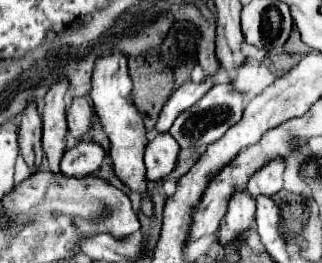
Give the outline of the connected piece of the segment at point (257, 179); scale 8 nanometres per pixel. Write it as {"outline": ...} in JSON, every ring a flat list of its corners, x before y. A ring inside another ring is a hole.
{"outline":[[270,161,270,165,258,169,246,183,246,191,252,197,258,195,274,195,282,189,282,173,284,173,284,161]]}

